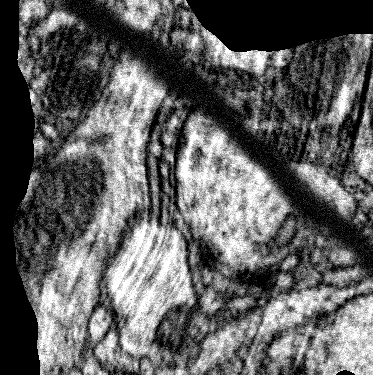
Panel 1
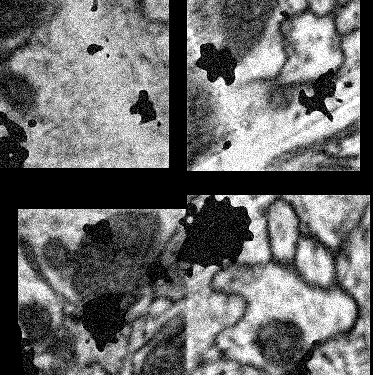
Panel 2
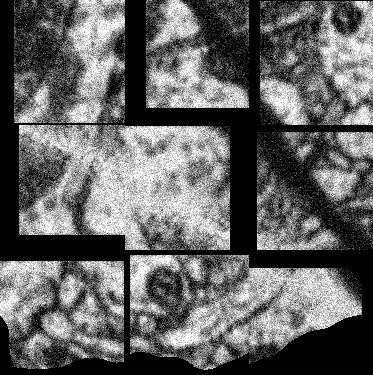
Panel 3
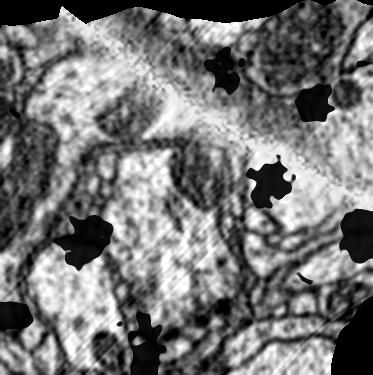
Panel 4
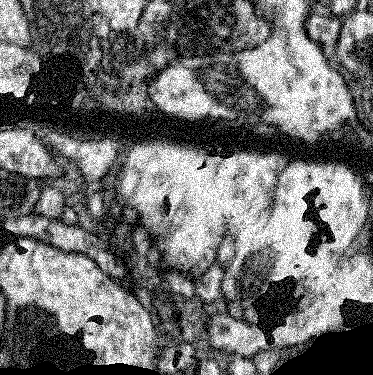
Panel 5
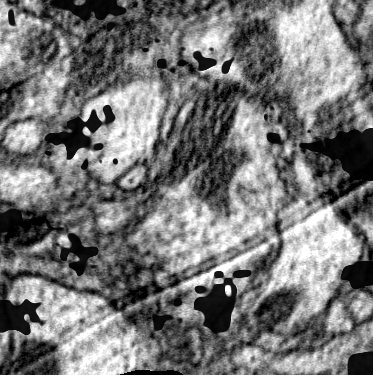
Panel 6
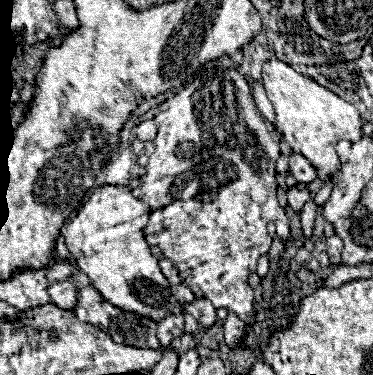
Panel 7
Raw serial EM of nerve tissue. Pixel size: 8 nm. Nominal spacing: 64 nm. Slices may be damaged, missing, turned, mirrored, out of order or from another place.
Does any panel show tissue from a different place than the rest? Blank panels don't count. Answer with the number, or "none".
2

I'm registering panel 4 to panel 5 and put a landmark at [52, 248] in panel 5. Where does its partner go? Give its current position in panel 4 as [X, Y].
[297, 342]

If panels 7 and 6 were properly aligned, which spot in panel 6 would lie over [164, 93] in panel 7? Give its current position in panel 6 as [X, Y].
[265, 91]

